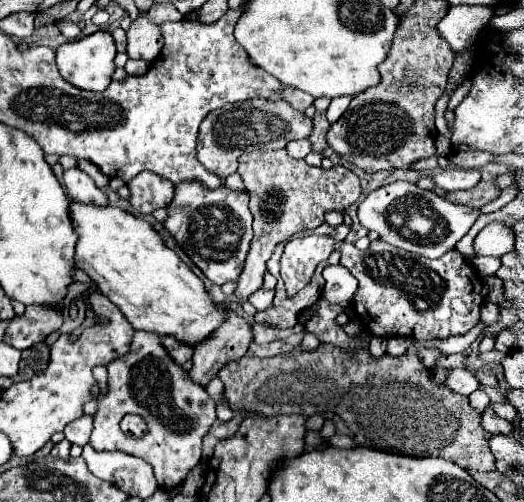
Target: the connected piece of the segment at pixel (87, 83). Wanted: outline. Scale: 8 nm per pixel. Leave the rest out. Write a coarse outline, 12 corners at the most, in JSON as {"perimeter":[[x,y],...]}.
{"perimeter":[[98,30],[56,50],[62,78],[102,92],[116,70],[112,34]]}

